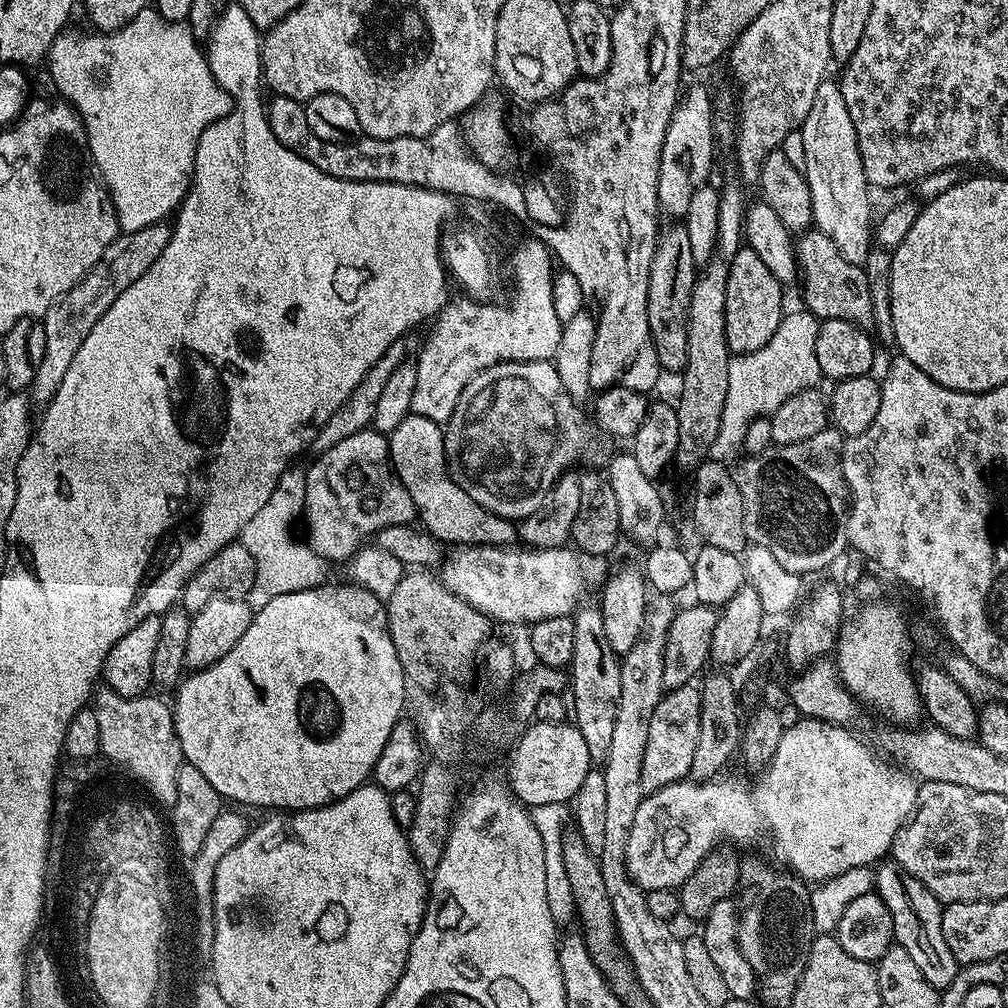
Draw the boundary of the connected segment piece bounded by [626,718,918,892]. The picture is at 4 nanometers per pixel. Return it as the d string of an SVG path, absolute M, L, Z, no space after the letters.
M800 718L797 721L797 724L789 723L785 727L782 742L778 742L778 750L774 754L774 758L770 758L770 762L763 765L761 772L764 773L756 781L747 780L744 776L728 776L729 774L721 774L715 779L699 782L691 778L685 778L679 780L677 784L671 784L662 790L645 795L642 806L638 806L638 815L634 817L634 826L630 826L630 842L626 842L626 866L628 867L628 873L632 875L639 888L643 888L645 892L666 890L667 888L679 889L680 885L686 882L686 878L690 878L694 874L697 866L708 857L708 853L717 847L721 841L743 849L742 847L750 847L755 840L760 839L764 834L772 839L772 852L781 860L779 863L793 876L800 877L801 881L804 882L809 882L808 880L823 882L834 878L838 874L846 874L846 870L875 865L889 855L898 830L903 824L907 824L912 819L912 813L918 807L916 802L917 777L911 773L903 772L901 769L898 769L899 771L894 770L895 765L887 759L884 759L885 761L879 760L847 727L838 724L826 724L823 720L810 720L807 718Z

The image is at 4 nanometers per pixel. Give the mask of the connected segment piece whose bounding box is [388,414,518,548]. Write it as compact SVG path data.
M409 414L402 422L398 422L398 426L388 436L388 459L392 471L396 473L402 486L406 486L412 499L413 509L418 510L419 523L427 531L433 534L444 532L445 541L460 540L456 542L467 542L469 545L493 544L496 548L503 548L517 543L518 528L513 521L486 510L478 502L474 502L474 498L470 498L470 494L466 494L462 486L456 484L456 480L448 470L448 456L444 452L444 428L441 425L436 424L430 418Z

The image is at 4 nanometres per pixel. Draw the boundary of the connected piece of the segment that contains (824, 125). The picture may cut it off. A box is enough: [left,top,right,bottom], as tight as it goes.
[799,78,874,266]

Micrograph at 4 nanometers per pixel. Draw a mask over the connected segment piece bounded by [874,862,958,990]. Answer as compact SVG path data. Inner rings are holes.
M895 862L881 863L875 869L874 891L890 910L895 943L900 944L906 954L910 954L918 970L922 970L922 978L926 978L926 982L938 990L950 986L958 965L954 954L950 954L950 946L946 946L946 938L942 938L942 901L930 894L930 890L926 890L926 886L922 886L914 874Z

